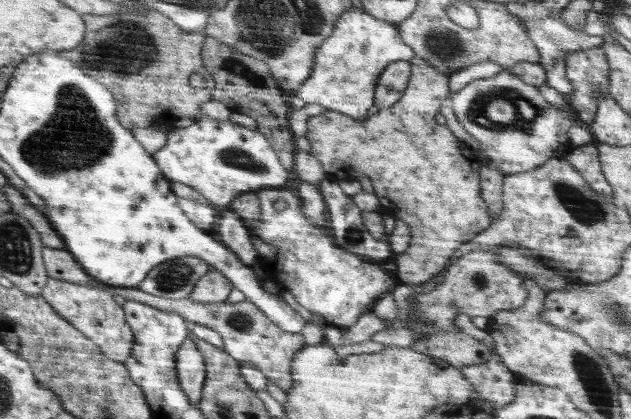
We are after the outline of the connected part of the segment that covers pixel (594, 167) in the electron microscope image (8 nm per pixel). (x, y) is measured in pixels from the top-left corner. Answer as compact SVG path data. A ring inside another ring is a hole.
M595 145L573 147L565 158L582 174L585 183L591 189L602 194L604 198L613 198L611 184L602 172L598 149Z

